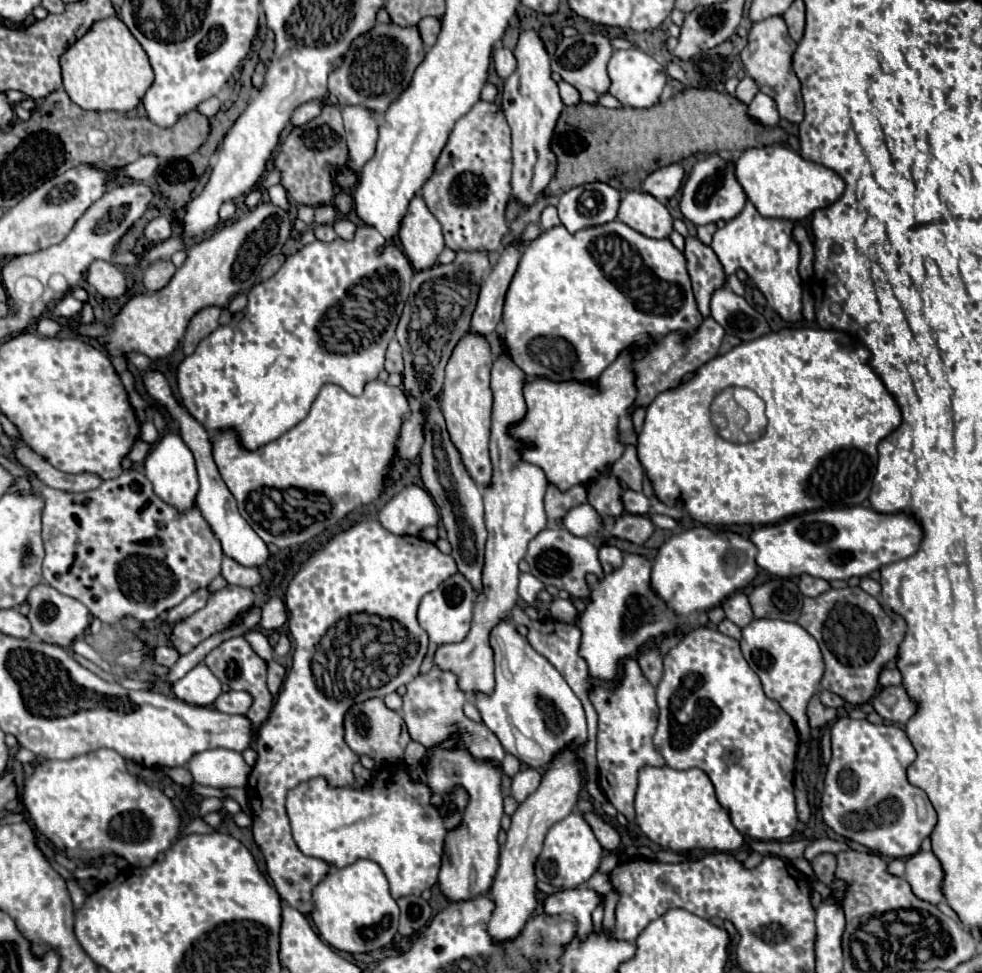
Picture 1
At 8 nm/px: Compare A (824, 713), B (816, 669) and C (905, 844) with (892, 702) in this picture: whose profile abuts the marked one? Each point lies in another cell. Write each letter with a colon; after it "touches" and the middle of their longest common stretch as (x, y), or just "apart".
A: apart
B: apart
C: touches (895, 724)

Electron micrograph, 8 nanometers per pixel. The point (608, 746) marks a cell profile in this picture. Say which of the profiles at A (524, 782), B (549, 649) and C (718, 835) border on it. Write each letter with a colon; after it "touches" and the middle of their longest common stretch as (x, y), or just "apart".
A: apart
B: touches (596, 732)
C: touches (636, 785)

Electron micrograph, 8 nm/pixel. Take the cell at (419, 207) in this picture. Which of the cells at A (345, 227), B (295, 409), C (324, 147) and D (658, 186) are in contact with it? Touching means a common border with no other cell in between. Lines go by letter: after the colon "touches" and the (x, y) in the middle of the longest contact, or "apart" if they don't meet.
A: apart
B: touches (406, 255)
C: apart
D: apart

